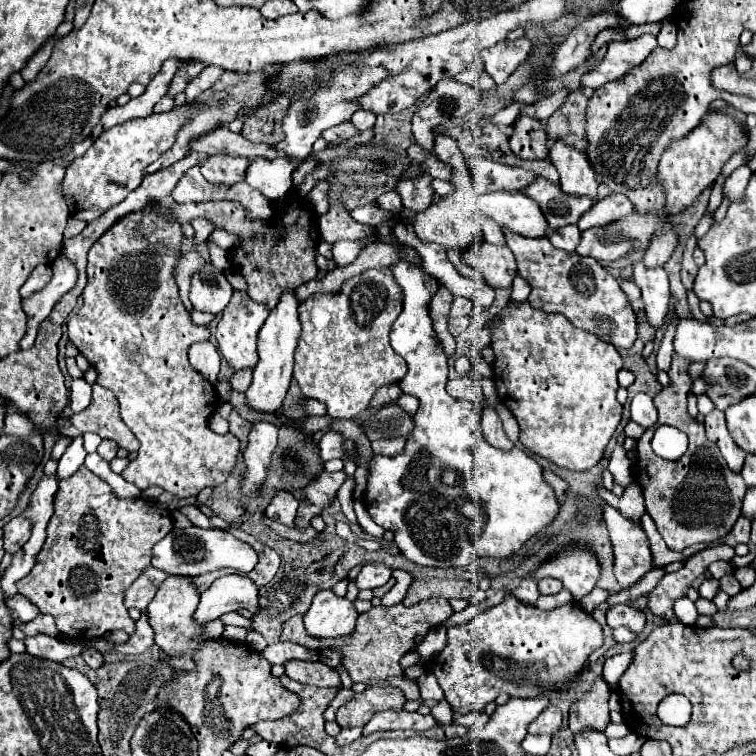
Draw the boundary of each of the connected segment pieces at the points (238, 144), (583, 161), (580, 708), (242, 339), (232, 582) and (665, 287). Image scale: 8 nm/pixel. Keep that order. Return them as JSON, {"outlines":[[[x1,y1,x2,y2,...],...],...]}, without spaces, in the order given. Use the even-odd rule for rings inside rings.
{"outlines":[[[219,125,217,129,199,135,195,139,191,139,189,143,191,151,199,151,199,153,207,153,207,155,233,155,233,157,277,157,277,153,273,153,273,149,269,145,257,145,247,141,241,133,233,133,229,131,227,125]],[[555,139,551,143,549,159,559,171,559,177,561,177,559,185,561,189,565,189,565,193,597,197,595,171,589,165,585,153,577,151,573,145,565,143,563,139]],[[603,677,595,679,591,689,583,693,583,699,575,701,569,709,569,727,573,733,579,733,583,727,593,727,603,731,609,723,609,695,611,689]],[[235,291,233,293,229,305,225,307,225,311,221,315,215,337,217,337,217,343,219,343,219,351,223,353,223,357,227,359,227,363,235,371,257,365,257,361,259,361,259,357,257,357,257,331,265,323,267,315,269,315,267,305,253,301,245,291]],[[245,575,219,577,207,591,201,593,201,603,195,611,195,619,201,623,213,621,229,611,249,609,257,611,257,585]],[[633,263,633,281,643,293,645,317,653,327,661,327,669,307,669,279,663,267]]]}

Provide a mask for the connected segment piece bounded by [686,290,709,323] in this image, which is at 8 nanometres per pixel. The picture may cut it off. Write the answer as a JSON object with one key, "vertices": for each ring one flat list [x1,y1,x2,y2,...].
{"vertices":[[688,290,686,292,686,295,687,295,687,301,689,304,689,308,691,310,691,313,693,313,692,314,693,318,695,318,701,322,707,323,709,318,705,317,701,313,700,308,699,308,700,299,697,297,697,295,694,293,693,290]]}

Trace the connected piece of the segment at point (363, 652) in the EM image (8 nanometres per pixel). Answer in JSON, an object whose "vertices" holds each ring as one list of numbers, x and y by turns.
{"vertices":[[431,597,427,601,419,601,411,607,405,607,401,603,385,607,371,607,369,611,365,611,365,615,361,615,357,619,357,627,353,633,345,635,345,637,337,637,337,639,321,639,321,637,311,637,309,633,305,633,305,625,303,625,303,615,291,617,285,625,283,625,283,633,281,633,281,641,289,641,289,643,297,643,303,645,311,651,321,651,321,649,337,649,341,651,341,665,349,671,349,677,353,681,361,681,365,685,369,683,389,683,393,687,399,687,405,697,409,701,419,699,419,687,415,681,407,681,401,679,401,667,399,667,399,659,415,649,413,639,417,635,425,635,429,629,441,625,441,621,445,621,447,617,453,615,453,607,447,599,437,599]]}

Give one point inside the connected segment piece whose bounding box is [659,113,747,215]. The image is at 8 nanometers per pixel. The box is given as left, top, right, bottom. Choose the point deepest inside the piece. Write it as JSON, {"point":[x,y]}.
{"point":[686,168]}

